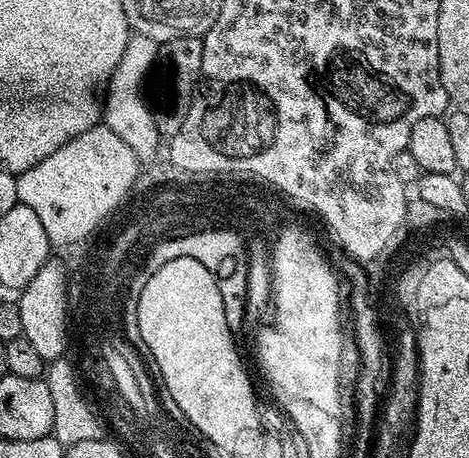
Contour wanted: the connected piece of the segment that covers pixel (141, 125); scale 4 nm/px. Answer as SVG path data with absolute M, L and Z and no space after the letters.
M133 33L125 46L120 64L114 69L104 95L105 126L112 132L116 132L116 136L124 140L124 144L139 160L153 159L155 157L153 154L158 150L158 142L160 143L160 135L150 115L150 108L144 93L159 45L157 41L148 36Z

